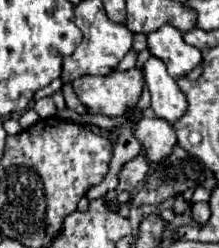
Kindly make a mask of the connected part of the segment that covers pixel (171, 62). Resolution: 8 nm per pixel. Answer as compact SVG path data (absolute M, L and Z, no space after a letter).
M162 26L160 30L150 32L148 50L152 56L164 60L172 78L188 74L202 60L202 52L194 46L188 46L182 40L182 32L178 32L174 26Z

